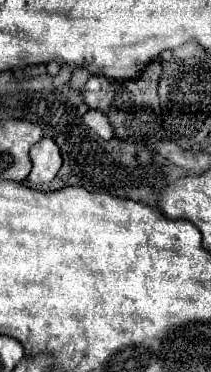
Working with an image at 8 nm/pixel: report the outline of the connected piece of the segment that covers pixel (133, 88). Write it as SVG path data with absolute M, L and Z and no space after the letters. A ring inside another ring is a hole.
M155 60L147 66L147 70L139 78L133 78L133 80L109 80L109 78L91 74L85 68L75 68L69 80L69 86L81 92L85 104L91 110L101 110L107 114L113 126L113 132L119 140L125 140L129 144L151 146L153 142L165 138L161 106L159 106L159 96L157 96L159 78L161 78L161 62Z

